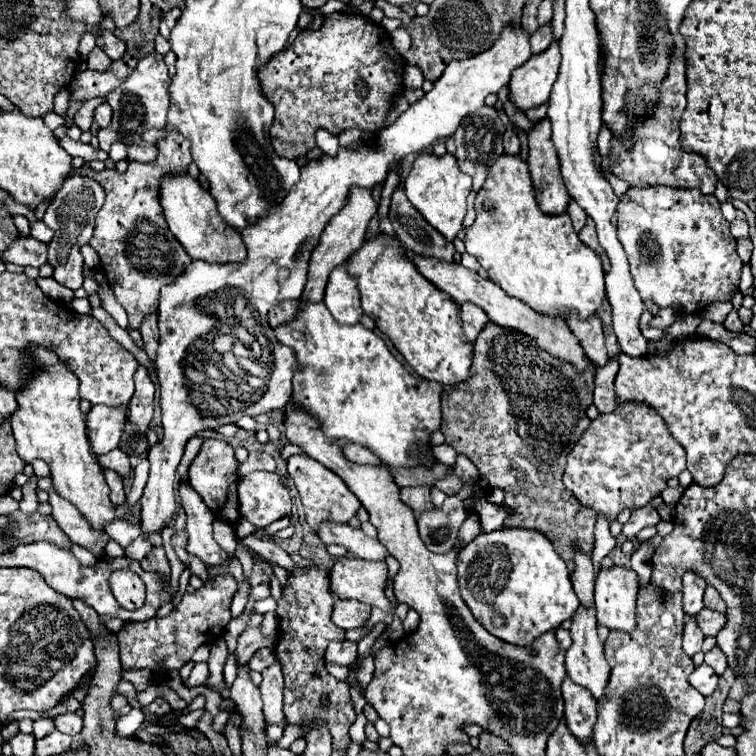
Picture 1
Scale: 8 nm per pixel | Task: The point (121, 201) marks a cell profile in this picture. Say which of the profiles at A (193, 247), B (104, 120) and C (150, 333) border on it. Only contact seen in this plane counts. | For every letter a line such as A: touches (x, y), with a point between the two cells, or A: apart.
A: touches (164, 216)
B: apart
C: touches (145, 316)

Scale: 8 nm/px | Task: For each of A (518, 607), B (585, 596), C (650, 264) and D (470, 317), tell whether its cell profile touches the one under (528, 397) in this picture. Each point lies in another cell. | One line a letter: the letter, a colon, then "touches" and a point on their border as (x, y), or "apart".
A: touches (547, 538)
B: touches (574, 554)
C: apart
D: touches (480, 331)

